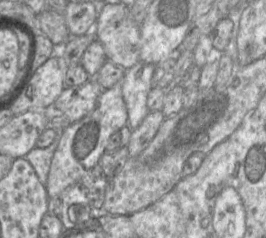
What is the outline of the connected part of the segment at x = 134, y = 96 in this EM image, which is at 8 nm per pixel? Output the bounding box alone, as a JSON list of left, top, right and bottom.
[121,61,155,129]

